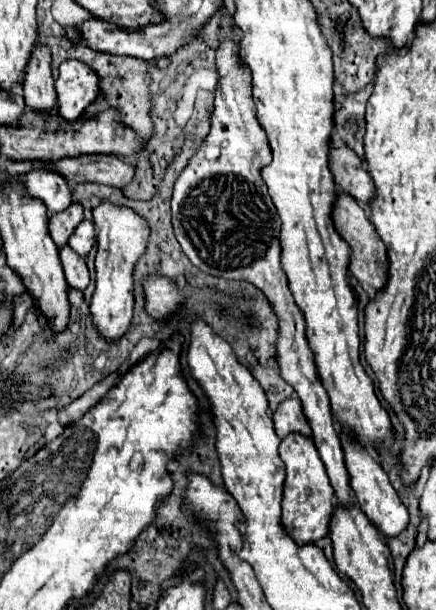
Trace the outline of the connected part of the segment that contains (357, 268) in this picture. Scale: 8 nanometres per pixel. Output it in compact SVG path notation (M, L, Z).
M338 192L338 204L334 208L332 218L336 222L338 234L352 246L352 260L350 260L350 272L352 272L352 276L358 278L366 286L366 290L370 292L370 296L378 294L388 284L390 262L388 262L388 250L386 250L384 242L378 238L376 228L370 222L368 214L364 212L362 206L358 206L358 202L354 198L350 198L350 194Z

